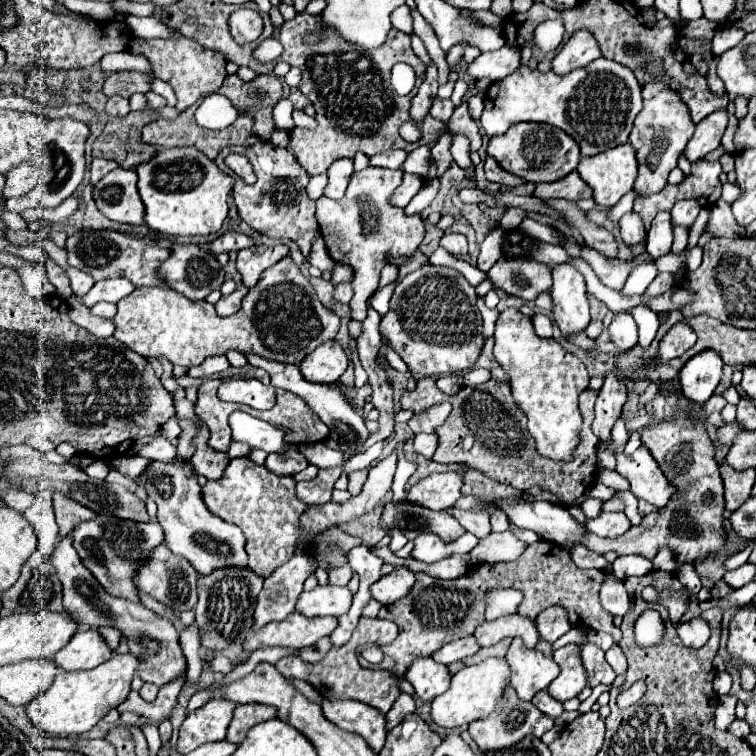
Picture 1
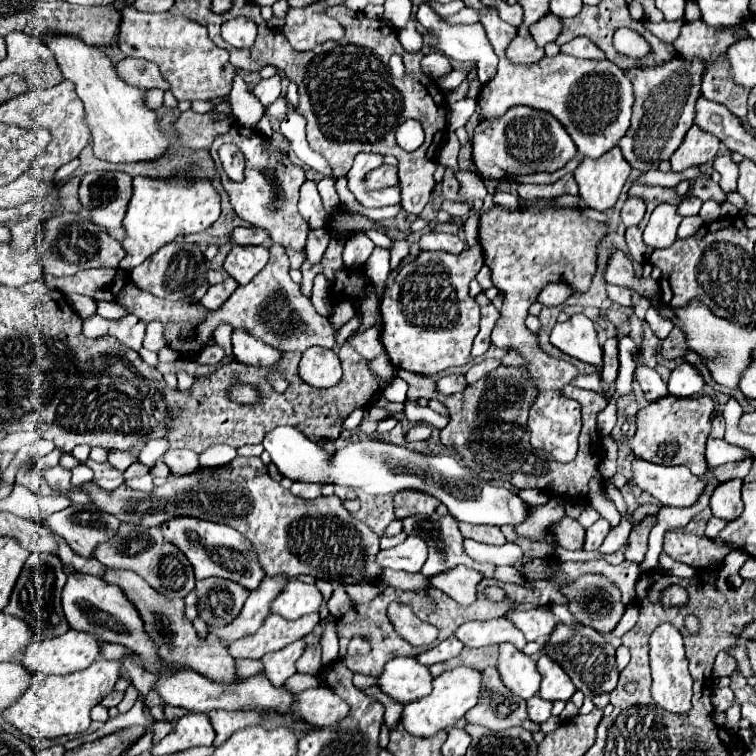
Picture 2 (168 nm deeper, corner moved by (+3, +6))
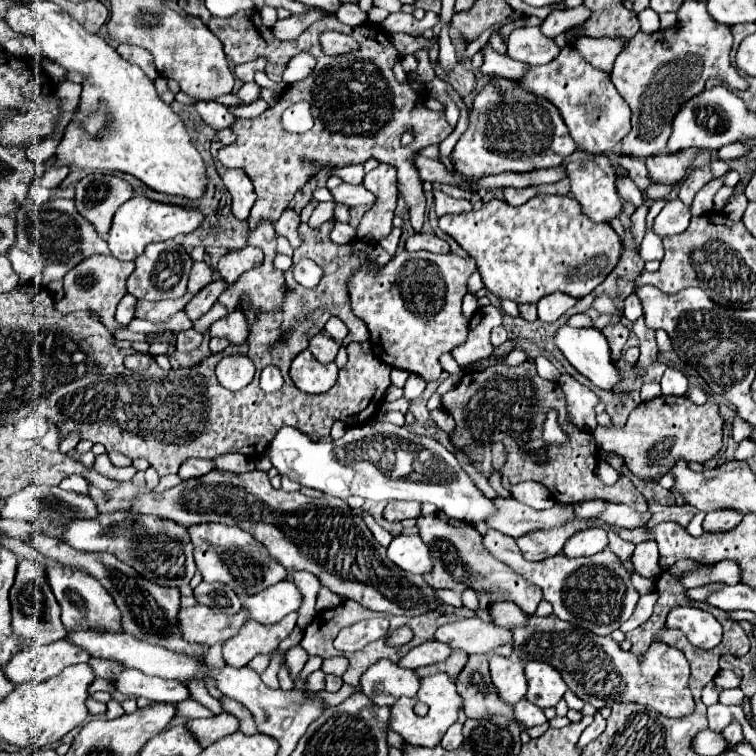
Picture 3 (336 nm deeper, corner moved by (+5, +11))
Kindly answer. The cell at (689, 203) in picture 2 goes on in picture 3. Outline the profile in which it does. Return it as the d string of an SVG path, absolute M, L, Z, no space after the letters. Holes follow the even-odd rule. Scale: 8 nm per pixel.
M696 168L696 170L692 170L690 176L688 176L688 178L682 182L682 186L680 186L680 200L682 200L686 206L690 206L692 200L694 200L694 196L696 196L696 192L698 192L708 180L712 180L712 174L710 174L708 168Z

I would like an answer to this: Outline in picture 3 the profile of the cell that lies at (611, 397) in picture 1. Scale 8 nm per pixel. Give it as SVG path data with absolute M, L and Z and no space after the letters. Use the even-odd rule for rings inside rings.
M610 324L602 330L602 334L606 336L608 344L610 344L610 352L612 352L612 362L618 362L624 350L624 344L628 340L628 328L622 324Z

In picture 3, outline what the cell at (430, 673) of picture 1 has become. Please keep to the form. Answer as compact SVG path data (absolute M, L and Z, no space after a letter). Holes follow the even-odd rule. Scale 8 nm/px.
M384 658L364 672L360 678L362 692L378 706L392 706L398 698L414 698L420 688L416 670L402 668L396 662Z

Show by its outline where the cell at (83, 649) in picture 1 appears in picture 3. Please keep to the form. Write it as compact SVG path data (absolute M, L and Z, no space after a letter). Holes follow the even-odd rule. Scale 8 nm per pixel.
M62 638L52 644L30 646L26 650L20 650L8 662L8 666L4 666L4 672L14 684L20 684L30 680L48 680L60 674L66 666L88 662L88 660L90 654L84 648Z

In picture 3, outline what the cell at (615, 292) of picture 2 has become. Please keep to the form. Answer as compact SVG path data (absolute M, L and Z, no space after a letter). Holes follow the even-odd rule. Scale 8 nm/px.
M630 294L630 296L624 300L624 316L626 316L628 320L632 320L632 322L642 316L642 304L640 304L640 300L638 300L636 294Z

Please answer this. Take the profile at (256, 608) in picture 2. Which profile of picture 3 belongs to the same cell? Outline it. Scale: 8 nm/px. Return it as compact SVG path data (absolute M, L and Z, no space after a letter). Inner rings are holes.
M196 604L194 608L180 610L180 624L184 640L200 642L212 646L216 642L226 642L232 638L240 626L246 622L248 612L242 608L238 614L214 614L210 608Z

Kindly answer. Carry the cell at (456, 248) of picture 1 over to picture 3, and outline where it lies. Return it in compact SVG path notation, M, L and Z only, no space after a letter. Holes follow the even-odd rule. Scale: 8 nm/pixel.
M414 234L412 238L406 240L406 250L414 252L414 250L430 250L430 252L438 252L438 254L448 254L450 252L450 244L446 240L442 240L436 234Z

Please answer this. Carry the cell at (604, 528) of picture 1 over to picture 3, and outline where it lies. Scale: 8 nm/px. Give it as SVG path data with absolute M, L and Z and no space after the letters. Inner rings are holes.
M586 528L576 532L566 544L564 544L564 554L566 556L592 556L608 546L606 530L604 528Z

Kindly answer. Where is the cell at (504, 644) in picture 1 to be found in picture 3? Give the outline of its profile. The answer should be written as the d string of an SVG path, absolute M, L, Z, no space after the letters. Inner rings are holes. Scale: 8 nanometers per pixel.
M452 650L452 654L450 654L444 662L430 664L430 666L422 666L422 668L418 668L416 672L418 672L420 678L426 678L426 676L430 676L430 674L434 674L434 672L448 672L450 678L456 678L456 676L462 672L462 668L466 666L466 660L468 660L468 654L466 654L466 652L462 652L462 650Z

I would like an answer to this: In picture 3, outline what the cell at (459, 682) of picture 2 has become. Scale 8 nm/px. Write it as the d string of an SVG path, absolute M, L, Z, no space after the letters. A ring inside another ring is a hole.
M438 672L438 674L426 676L422 680L422 684L420 684L416 700L424 702L430 708L428 714L426 716L418 716L414 712L416 702L412 698L402 698L402 700L398 700L398 704L392 706L390 728L396 730L398 734L402 734L402 738L408 744L414 744L414 746L436 746L436 744L440 744L444 732L458 720L458 712L462 710L462 696L456 692L456 682L446 672Z

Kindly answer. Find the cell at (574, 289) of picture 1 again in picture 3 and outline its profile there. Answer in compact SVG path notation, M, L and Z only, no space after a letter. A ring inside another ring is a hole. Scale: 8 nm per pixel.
M560 326L554 334L554 342L566 360L598 388L612 390L620 380L610 358L608 342L600 330Z

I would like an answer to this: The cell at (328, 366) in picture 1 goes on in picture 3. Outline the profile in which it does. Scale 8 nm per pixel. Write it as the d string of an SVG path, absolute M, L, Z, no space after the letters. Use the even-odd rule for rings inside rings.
M302 350L290 366L290 378L294 384L308 394L322 394L334 386L338 376L338 366L334 362L320 364L310 350Z

